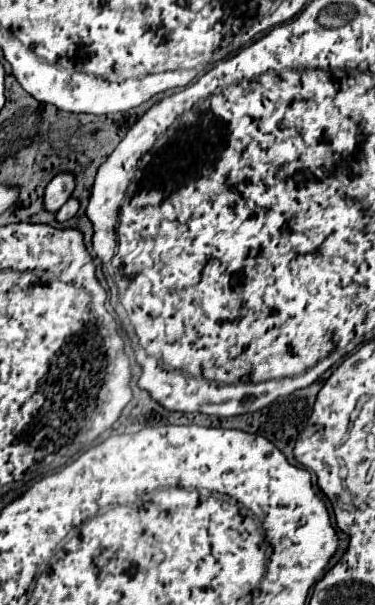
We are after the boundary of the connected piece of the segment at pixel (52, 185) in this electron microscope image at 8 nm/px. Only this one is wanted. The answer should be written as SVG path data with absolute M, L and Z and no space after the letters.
M62 171L60 175L52 177L52 181L46 187L44 207L48 211L58 211L68 201L68 197L74 191L74 187L76 187L76 177L70 171Z

